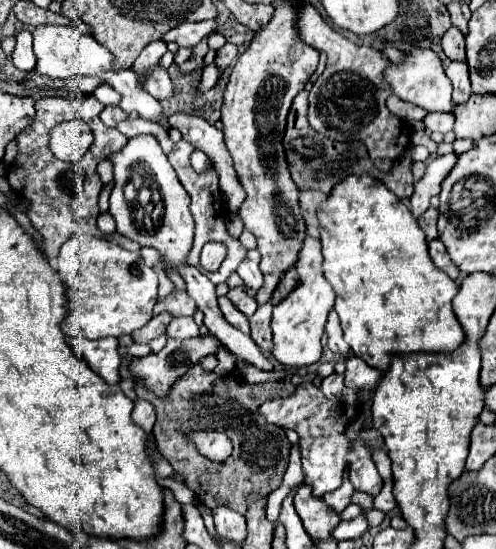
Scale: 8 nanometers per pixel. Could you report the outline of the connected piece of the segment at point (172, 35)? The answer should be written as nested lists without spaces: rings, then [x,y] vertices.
[[[214,19],[204,21],[204,23],[186,23],[186,25],[180,25],[178,29],[172,29],[170,33],[166,33],[166,37],[162,37],[162,41],[166,41],[166,43],[174,41],[180,47],[194,47],[202,39],[212,35],[216,29],[218,29],[218,23]]]

